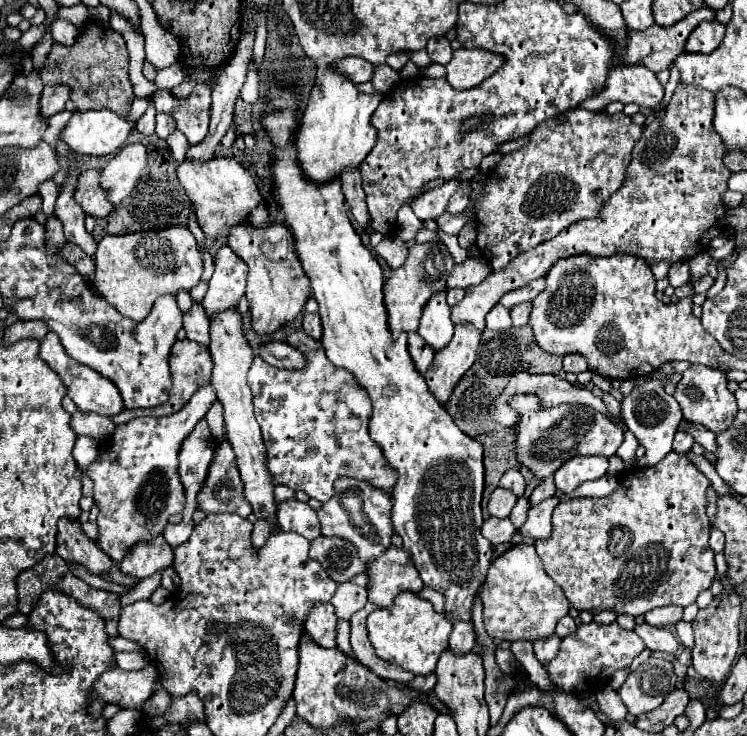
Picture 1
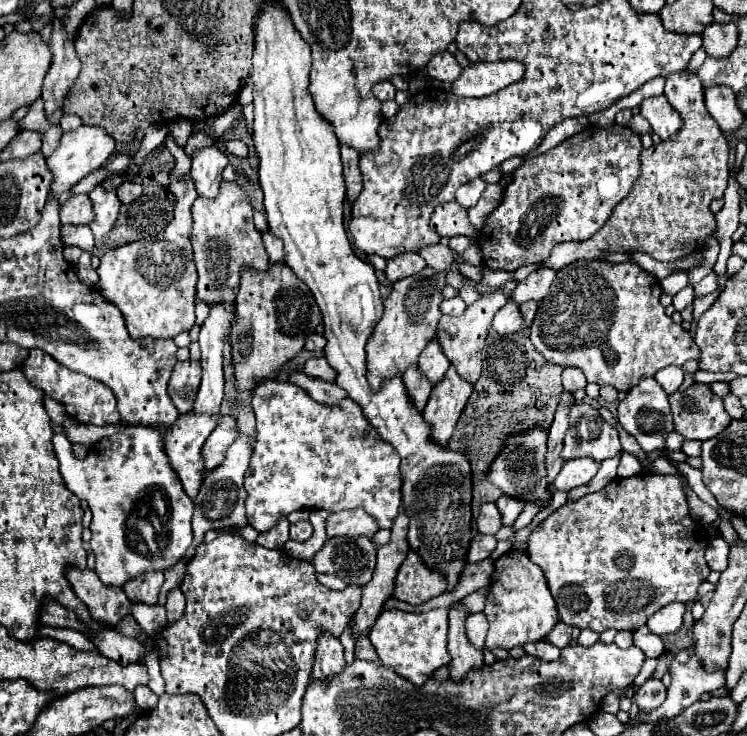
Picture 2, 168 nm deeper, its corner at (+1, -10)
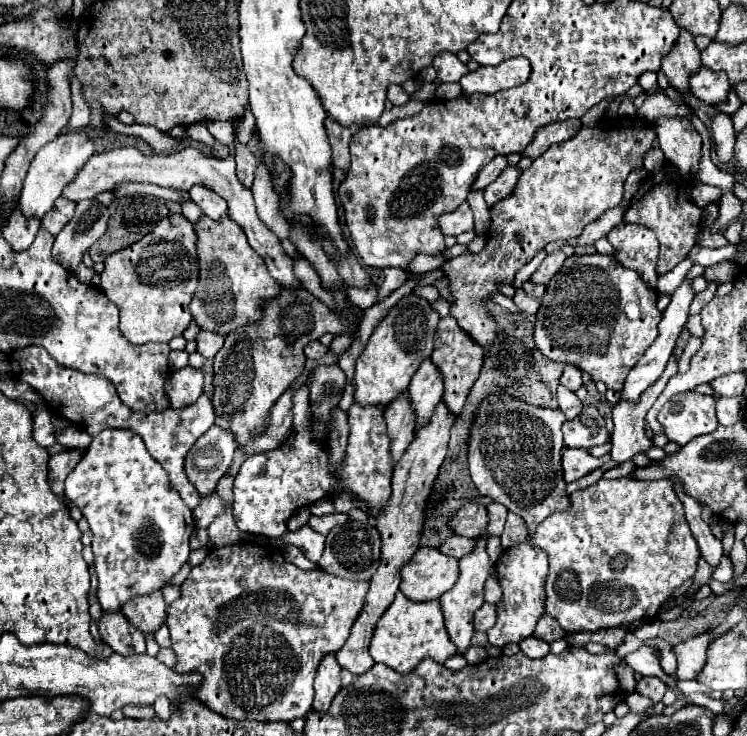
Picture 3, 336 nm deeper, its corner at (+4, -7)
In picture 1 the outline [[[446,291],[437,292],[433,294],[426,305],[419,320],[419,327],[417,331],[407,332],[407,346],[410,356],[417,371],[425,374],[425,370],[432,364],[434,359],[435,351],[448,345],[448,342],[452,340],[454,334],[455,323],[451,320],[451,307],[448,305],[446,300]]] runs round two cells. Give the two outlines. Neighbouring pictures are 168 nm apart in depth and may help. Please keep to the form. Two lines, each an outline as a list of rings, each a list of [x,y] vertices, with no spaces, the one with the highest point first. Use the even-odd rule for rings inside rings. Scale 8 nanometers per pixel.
[[[440,291],[428,299],[417,329],[420,337],[435,351],[448,345],[454,334],[455,323],[451,320],[451,307],[446,295],[446,291]]]
[[[418,331],[407,332],[407,346],[417,371],[425,374],[425,370],[432,364],[435,350],[420,337]]]

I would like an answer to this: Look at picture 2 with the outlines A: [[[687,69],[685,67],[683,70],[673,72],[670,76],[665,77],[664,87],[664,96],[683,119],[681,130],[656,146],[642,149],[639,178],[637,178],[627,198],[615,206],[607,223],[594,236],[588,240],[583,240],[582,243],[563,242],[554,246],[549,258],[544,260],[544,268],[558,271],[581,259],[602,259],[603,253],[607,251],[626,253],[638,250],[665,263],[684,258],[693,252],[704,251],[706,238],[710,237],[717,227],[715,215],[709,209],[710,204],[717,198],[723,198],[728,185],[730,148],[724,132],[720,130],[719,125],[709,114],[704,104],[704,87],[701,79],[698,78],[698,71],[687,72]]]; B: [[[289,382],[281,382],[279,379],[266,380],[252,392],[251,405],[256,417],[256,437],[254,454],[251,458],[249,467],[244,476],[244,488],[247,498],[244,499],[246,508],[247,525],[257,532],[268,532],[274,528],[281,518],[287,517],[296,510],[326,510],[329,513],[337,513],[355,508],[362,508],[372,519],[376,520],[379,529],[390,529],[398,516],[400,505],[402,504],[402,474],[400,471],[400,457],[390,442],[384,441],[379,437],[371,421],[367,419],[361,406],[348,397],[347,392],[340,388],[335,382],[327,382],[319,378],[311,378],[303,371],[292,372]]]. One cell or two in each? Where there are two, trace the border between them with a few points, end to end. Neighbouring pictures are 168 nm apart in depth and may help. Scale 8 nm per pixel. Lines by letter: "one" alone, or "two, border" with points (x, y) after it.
A: one
B: two, border (289, 381), (300, 385), (316, 401), (330, 406), (338, 405), (348, 397)

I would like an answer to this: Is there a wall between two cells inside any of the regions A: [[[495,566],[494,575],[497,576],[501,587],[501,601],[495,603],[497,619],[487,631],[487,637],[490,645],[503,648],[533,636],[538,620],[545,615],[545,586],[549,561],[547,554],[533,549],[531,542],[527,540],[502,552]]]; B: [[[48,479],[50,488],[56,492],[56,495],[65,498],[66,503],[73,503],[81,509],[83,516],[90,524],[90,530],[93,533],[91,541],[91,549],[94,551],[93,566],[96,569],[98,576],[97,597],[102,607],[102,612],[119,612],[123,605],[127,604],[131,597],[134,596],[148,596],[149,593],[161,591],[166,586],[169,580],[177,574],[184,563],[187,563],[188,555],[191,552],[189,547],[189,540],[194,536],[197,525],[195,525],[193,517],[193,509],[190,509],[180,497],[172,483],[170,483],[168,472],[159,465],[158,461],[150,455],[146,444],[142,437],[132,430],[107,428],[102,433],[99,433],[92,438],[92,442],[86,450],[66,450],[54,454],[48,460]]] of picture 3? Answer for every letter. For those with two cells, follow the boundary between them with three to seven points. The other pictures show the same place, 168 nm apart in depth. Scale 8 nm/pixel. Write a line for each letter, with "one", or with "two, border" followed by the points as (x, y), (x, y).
A: one
B: two, border (83, 450), (81, 456), (63, 480), (63, 494), (65, 497)

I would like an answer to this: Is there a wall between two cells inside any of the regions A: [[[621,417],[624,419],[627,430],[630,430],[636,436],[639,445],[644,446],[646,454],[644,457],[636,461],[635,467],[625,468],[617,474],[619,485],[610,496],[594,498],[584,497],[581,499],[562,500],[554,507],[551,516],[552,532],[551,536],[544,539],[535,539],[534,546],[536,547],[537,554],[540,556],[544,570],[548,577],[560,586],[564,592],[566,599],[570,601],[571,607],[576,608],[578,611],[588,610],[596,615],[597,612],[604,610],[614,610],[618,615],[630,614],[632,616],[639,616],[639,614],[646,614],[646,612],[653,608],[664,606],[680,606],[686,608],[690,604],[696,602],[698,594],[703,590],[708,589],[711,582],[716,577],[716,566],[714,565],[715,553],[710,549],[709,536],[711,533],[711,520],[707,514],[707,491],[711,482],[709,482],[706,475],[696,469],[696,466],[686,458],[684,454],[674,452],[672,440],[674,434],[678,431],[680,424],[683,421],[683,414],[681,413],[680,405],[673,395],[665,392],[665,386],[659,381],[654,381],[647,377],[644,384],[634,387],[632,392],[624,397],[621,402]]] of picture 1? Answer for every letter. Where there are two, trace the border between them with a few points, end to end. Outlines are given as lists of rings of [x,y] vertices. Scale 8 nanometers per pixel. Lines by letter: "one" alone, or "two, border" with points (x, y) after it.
A: two, border (672, 451), (666, 453), (654, 465), (647, 467), (635, 466)

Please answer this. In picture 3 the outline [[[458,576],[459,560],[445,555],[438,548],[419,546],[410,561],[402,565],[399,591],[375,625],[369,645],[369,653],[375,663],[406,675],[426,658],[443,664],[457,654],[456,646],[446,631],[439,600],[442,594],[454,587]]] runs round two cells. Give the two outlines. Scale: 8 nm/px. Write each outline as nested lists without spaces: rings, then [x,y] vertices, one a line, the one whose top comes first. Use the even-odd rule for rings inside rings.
[[[419,546],[410,561],[401,567],[399,591],[411,601],[423,603],[440,600],[442,594],[454,587],[459,576],[459,560],[445,555],[440,549],[430,546]]]
[[[398,591],[390,608],[383,613],[383,617],[380,617],[375,625],[369,653],[375,663],[381,663],[397,673],[406,675],[426,658],[443,664],[449,657],[456,655],[457,650],[446,631],[439,600],[418,603]]]

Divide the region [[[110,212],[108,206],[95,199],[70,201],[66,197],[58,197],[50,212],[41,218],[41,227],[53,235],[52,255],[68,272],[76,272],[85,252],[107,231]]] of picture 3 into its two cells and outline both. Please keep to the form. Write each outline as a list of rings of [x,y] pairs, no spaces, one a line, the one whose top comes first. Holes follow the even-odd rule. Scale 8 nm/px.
[[[63,196],[58,197],[52,210],[41,218],[41,227],[48,230],[48,233],[53,235],[53,237],[57,236],[57,233],[60,233],[61,229],[72,220],[76,206],[77,202],[70,201]]]
[[[95,199],[77,201],[72,220],[53,240],[52,255],[68,272],[76,272],[85,252],[107,231],[108,206]]]

